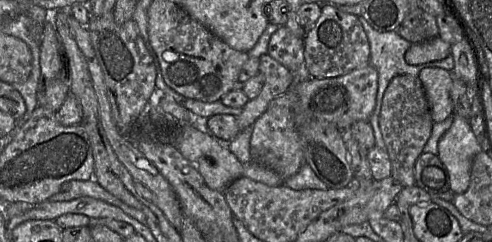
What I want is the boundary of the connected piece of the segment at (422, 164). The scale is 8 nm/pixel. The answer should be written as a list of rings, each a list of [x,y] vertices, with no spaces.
[[[422,153],[414,167],[415,185],[430,195],[450,191],[448,172],[436,154]]]

